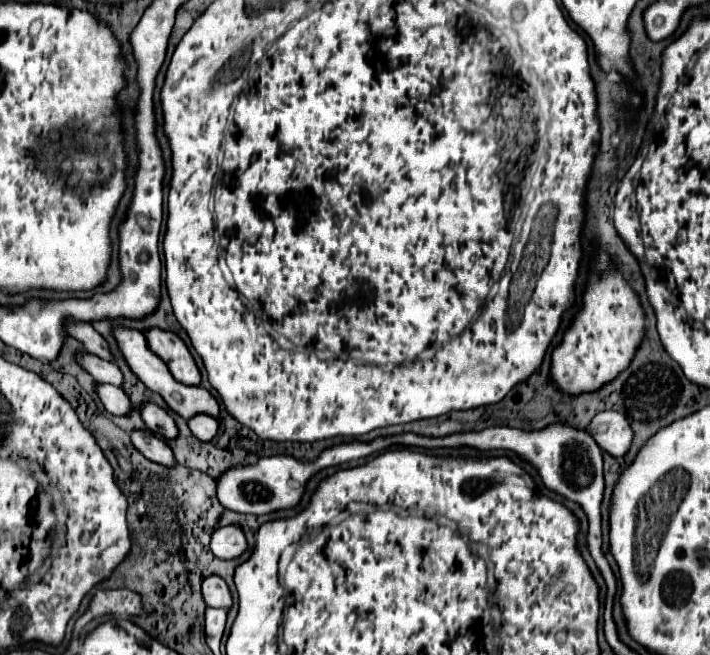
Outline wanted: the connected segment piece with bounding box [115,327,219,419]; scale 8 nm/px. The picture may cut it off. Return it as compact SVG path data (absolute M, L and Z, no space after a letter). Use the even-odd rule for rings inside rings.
M119 327L115 329L115 339L119 343L119 349L123 351L129 367L133 369L133 373L155 393L159 393L165 403L177 413L181 415L183 419L191 419L191 415L197 415L197 413L205 413L205 415L211 415L215 419L219 419L219 403L217 399L203 387L189 387L189 385L181 385L179 381L173 379L173 375L169 373L167 365L163 363L163 359L159 355L155 355L149 345L147 345L147 339L143 333L135 331L135 329L125 329L125 327Z

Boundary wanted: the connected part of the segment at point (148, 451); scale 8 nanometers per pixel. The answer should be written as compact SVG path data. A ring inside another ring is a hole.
M133 431L131 441L153 463L159 463L163 467L175 467L177 465L171 447L163 439L155 437L155 435L147 433L147 431Z

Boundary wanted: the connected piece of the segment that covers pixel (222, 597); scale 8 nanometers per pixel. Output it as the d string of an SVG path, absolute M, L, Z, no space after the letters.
M217 575L207 577L203 581L203 599L209 607L229 609L233 605L233 597L231 597L231 591L229 591L227 583Z

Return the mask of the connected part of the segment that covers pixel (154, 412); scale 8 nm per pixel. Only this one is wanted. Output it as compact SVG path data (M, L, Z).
M145 403L145 405L141 407L141 417L143 417L145 425L147 425L153 433L163 435L165 439L175 439L175 437L179 435L179 429L177 429L173 417L171 417L165 409L157 407L155 403Z

